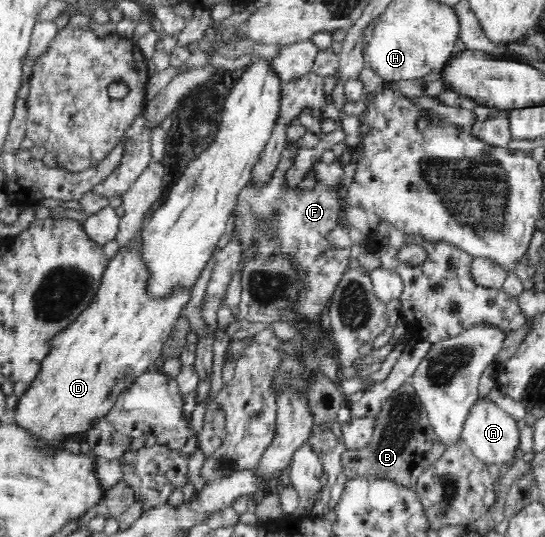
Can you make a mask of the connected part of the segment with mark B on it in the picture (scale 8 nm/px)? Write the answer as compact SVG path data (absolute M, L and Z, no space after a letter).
M410 381L387 399L383 409L373 420L376 422L376 428L371 442L363 448L348 451L341 457L348 480L363 476L385 478L414 488L423 472L435 464L447 450L447 443L437 435L437 431L430 424L427 410Z

